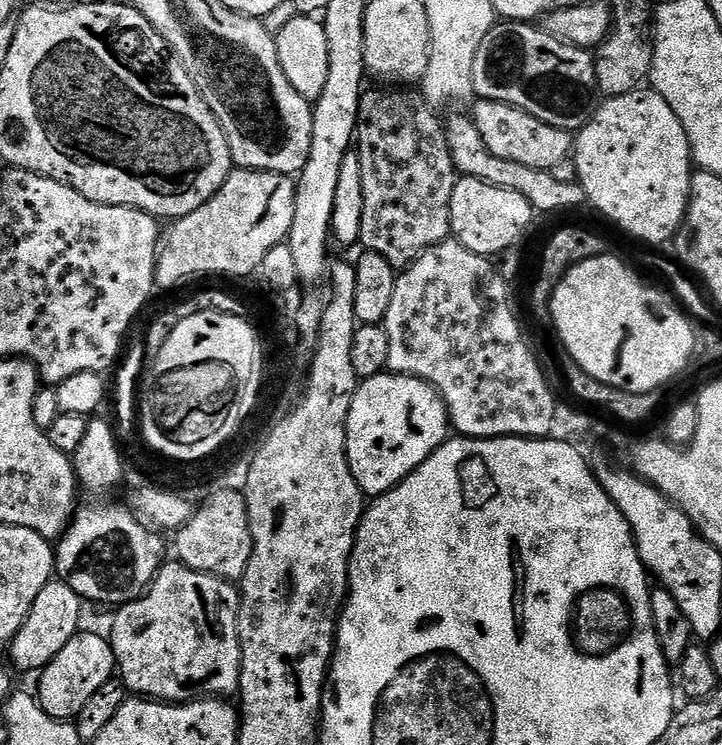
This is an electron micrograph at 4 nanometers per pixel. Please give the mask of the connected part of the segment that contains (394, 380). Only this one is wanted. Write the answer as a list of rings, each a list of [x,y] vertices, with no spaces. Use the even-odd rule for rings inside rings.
[[[395,374],[371,376],[363,381],[350,402],[350,414],[344,425],[350,470],[368,498],[381,496],[396,484],[401,484],[413,470],[422,466],[422,462],[426,462],[426,458],[430,458],[430,454],[439,450],[450,436],[448,408],[435,388],[431,388],[425,380]]]

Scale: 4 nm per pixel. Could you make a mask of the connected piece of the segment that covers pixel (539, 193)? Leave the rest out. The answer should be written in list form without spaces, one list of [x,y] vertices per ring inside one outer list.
[[[460,110],[453,111],[449,120],[446,120],[446,133],[448,135],[448,150],[452,155],[452,162],[460,176],[469,176],[478,178],[478,182],[486,182],[490,186],[502,186],[506,190],[514,190],[514,194],[522,194],[526,202],[537,212],[560,212],[563,208],[576,208],[581,203],[585,203],[586,197],[584,191],[580,189],[579,183],[558,182],[553,178],[549,170],[538,170],[534,166],[521,166],[518,162],[506,162],[506,158],[498,158],[486,150],[482,142],[482,134],[472,124],[471,115],[460,113]]]

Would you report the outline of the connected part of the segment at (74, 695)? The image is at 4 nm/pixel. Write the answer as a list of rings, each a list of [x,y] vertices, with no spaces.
[[[81,630],[77,632],[58,654],[39,673],[40,692],[38,699],[42,710],[50,714],[50,718],[65,722],[75,721],[78,710],[86,706],[86,702],[106,682],[113,679],[117,671],[116,655],[112,649],[112,641],[107,635],[99,636],[96,632]]]

